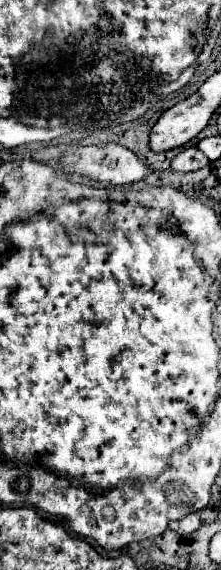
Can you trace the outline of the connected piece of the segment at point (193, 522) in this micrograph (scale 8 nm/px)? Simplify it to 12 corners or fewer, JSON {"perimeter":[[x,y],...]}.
{"perimeter":[[190,513],[168,527],[182,535],[194,533],[200,527],[198,513]]}

